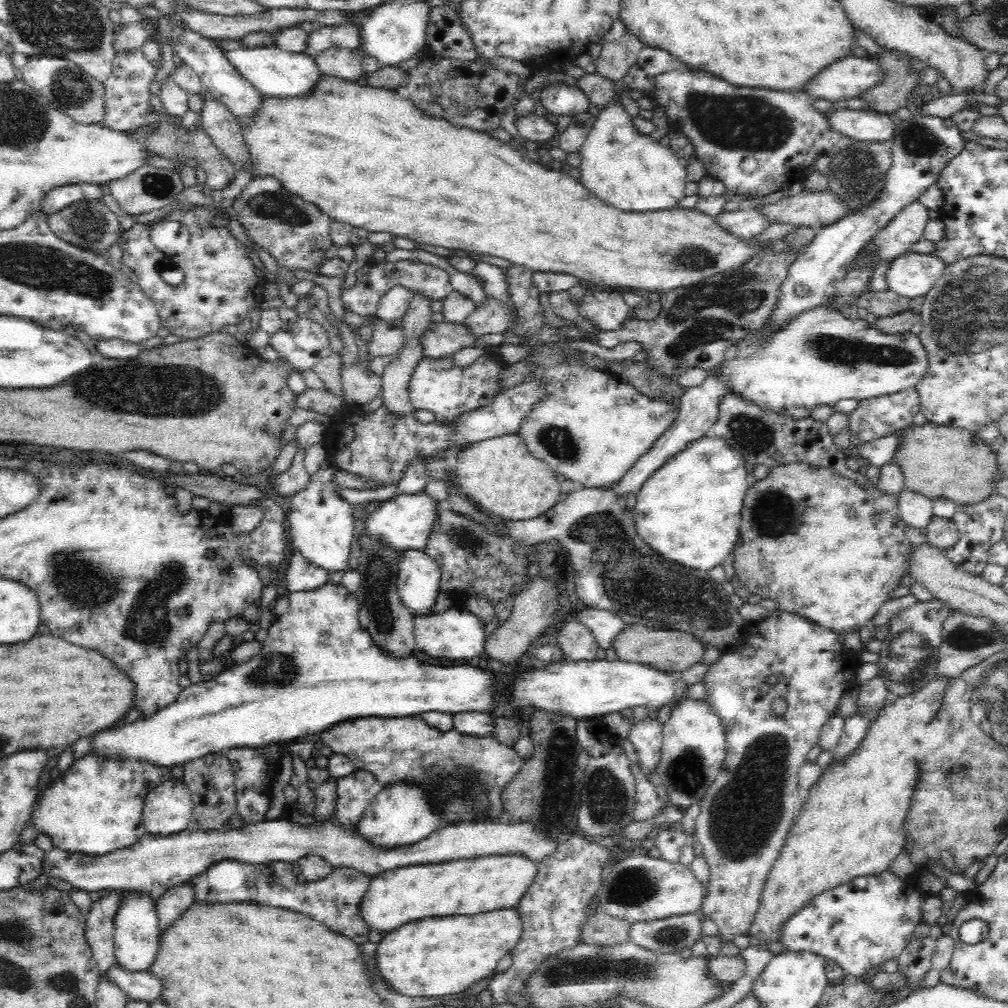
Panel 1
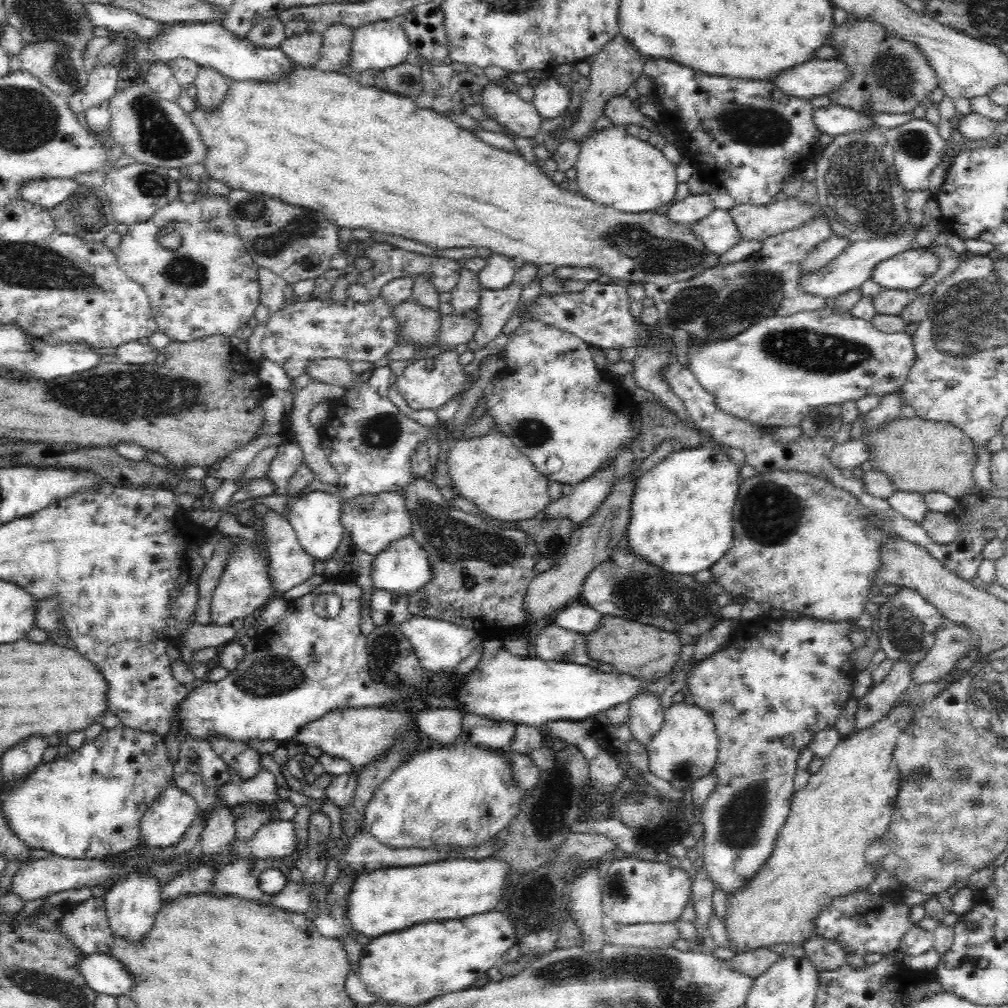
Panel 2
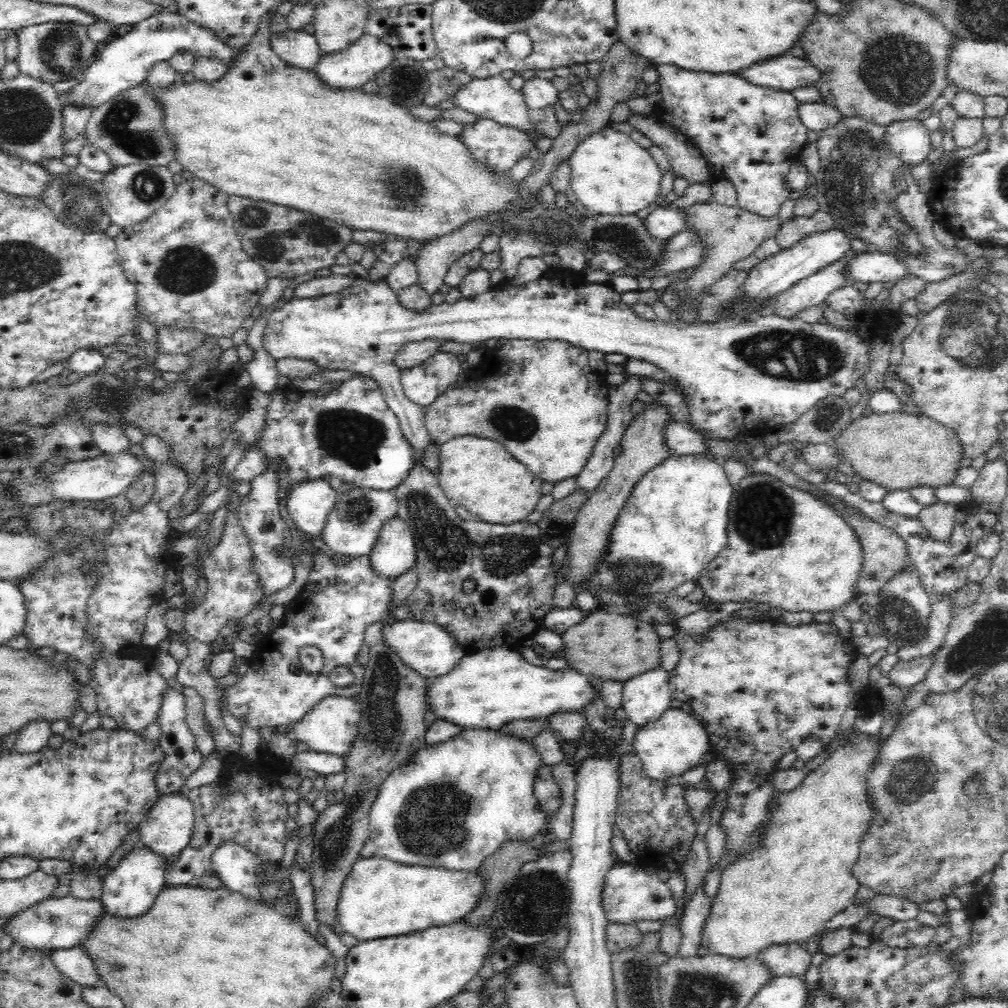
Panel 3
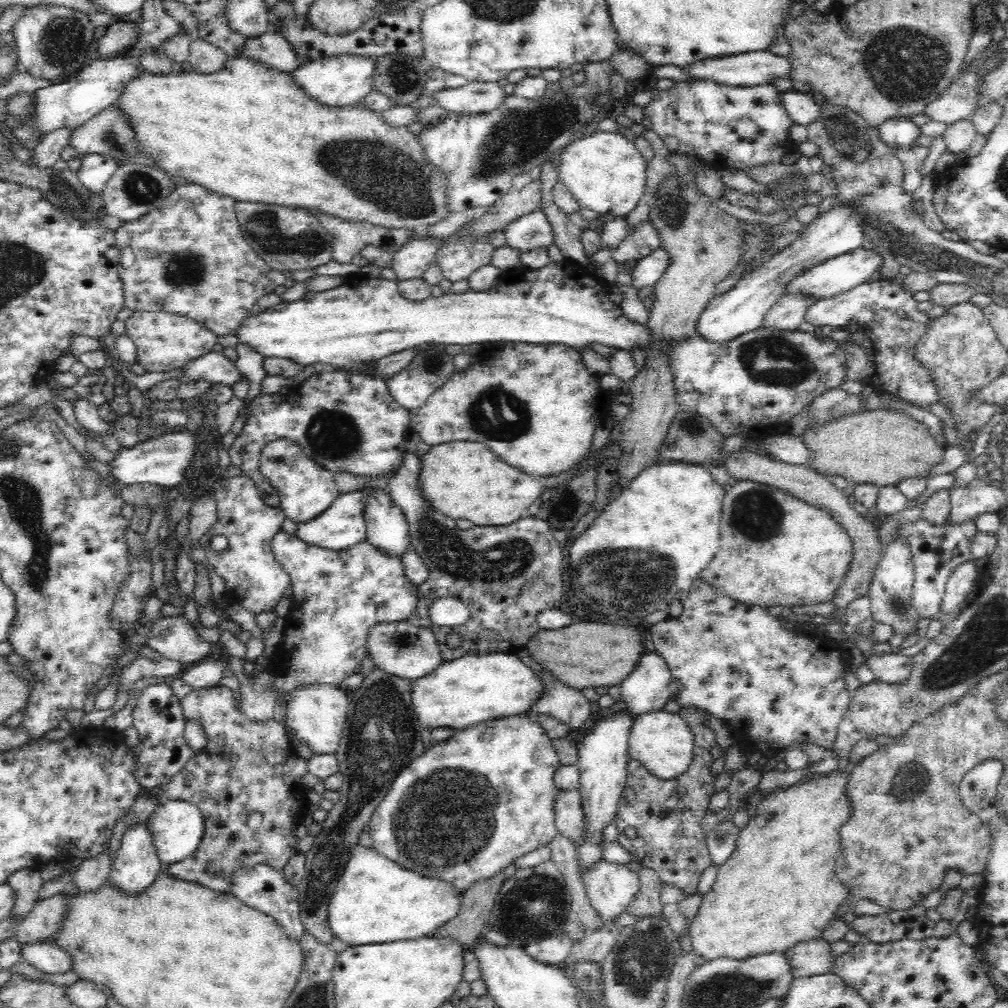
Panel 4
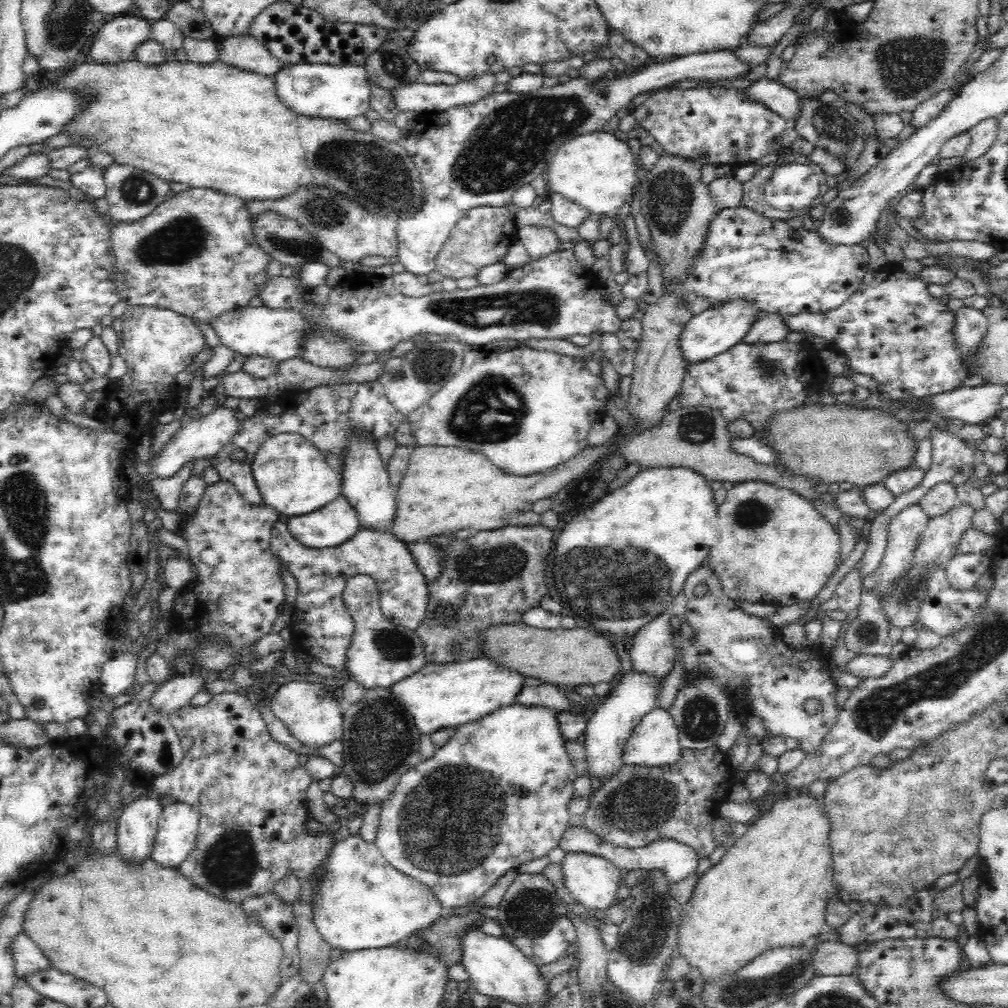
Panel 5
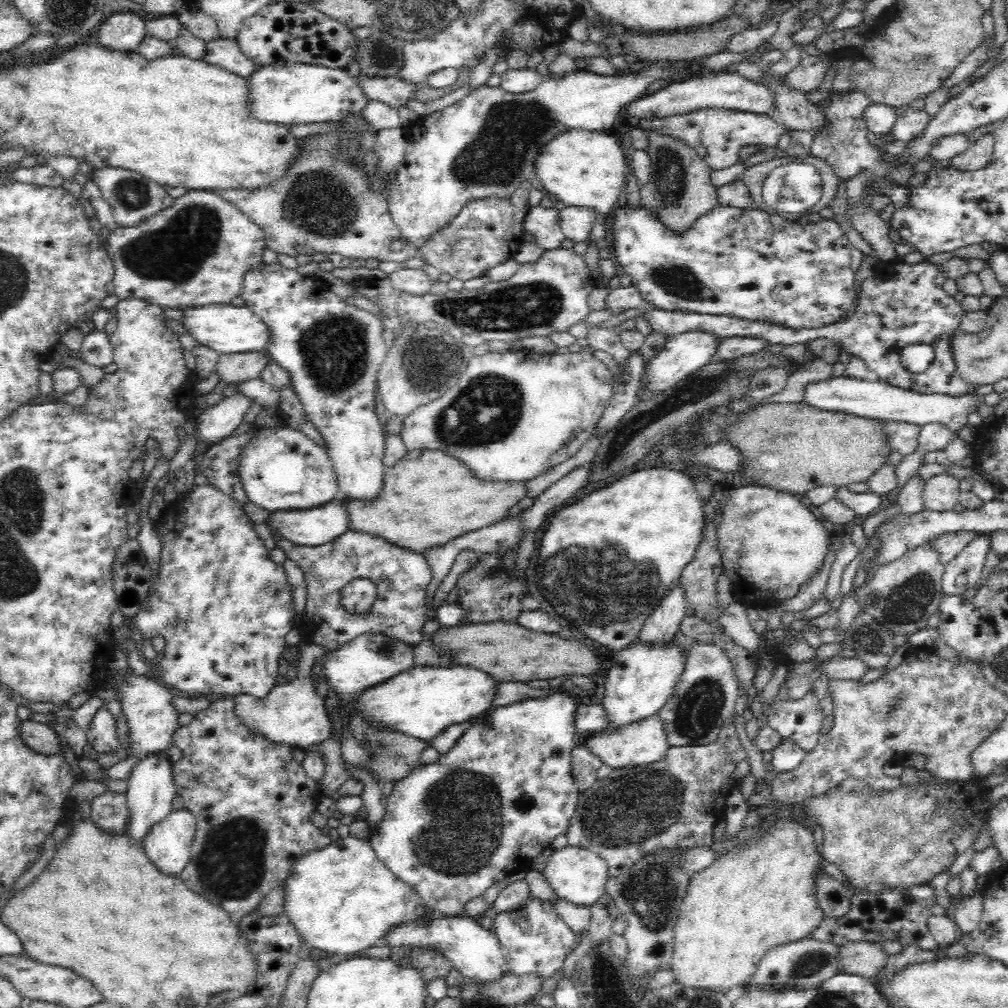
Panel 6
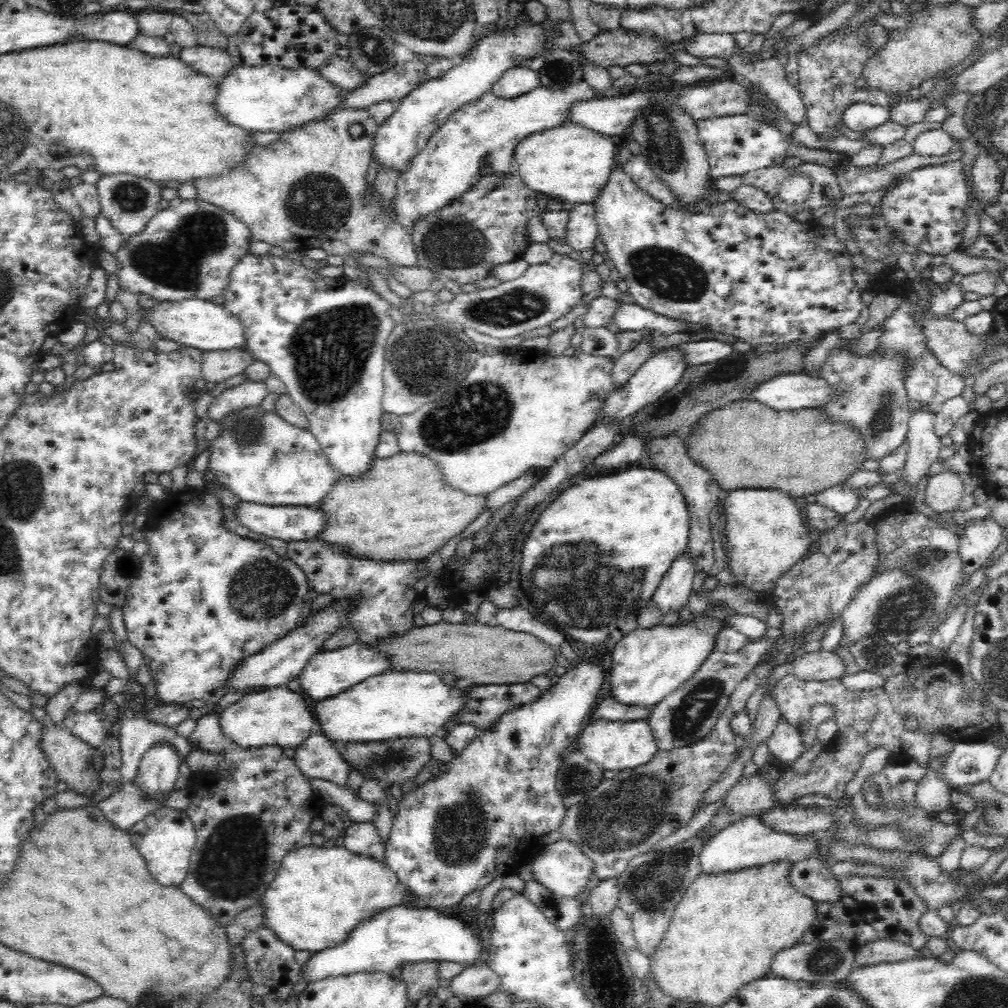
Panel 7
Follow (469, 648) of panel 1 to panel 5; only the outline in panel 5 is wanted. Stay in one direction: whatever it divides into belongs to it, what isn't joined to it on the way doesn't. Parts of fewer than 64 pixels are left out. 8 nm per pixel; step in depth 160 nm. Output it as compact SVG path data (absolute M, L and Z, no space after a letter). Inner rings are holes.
M366 574L348 578L342 594L344 606L354 620L354 634L346 653L346 671L366 690L390 688L404 677L418 672L426 662L423 640L415 631L392 624L384 618L376 581Z

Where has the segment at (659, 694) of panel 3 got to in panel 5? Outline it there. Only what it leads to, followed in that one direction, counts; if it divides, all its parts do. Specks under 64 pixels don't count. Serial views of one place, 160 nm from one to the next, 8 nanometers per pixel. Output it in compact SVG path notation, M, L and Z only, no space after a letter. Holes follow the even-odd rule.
M670 609L658 614L656 618L652 618L650 622L646 622L644 626L641 626L633 636L632 648L629 655L634 670L649 674L657 678L657 680L663 680L668 672L670 672L676 654L672 638L678 636L678 633L670 625L672 615L673 613Z

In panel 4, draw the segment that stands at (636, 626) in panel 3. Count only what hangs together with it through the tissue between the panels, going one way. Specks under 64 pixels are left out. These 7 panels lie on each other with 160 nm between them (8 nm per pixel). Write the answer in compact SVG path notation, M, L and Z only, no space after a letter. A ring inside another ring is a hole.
M580 622L562 630L538 630L524 646L528 655L542 668L556 674L560 682L570 688L596 688L612 686L621 682L639 662L642 638L636 626L624 624L594 624Z

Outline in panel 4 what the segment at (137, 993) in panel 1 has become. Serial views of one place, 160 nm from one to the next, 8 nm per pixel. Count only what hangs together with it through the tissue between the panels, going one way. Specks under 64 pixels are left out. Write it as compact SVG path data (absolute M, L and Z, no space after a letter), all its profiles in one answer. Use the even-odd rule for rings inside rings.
M26 942L20 946L20 961L46 972L46 974L64 974L70 971L72 959L54 943Z

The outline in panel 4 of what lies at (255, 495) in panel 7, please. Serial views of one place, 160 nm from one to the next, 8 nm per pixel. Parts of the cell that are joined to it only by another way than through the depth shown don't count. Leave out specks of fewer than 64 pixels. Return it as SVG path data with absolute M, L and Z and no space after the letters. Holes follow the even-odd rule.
M280 438L266 444L259 456L258 470L270 481L272 488L276 489L278 510L296 523L312 521L312 518L323 514L341 496L334 483L334 473L308 458L300 444L292 439Z

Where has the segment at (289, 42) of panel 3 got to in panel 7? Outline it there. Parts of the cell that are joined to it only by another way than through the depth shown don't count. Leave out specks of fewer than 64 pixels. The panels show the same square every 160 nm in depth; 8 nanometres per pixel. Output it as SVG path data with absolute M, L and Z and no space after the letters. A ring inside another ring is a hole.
M204 44L182 48L178 58L190 69L206 77L226 76L235 66L227 51L220 51L216 46L206 47Z

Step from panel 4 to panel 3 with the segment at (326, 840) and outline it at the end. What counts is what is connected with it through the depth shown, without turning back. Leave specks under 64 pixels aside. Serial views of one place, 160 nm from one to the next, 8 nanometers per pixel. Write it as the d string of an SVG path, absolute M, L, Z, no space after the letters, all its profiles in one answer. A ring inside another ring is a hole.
M384 639L370 648L370 660L366 664L365 675L363 676L366 690L360 694L360 702L364 702L364 718L366 724L361 726L361 736L356 738L356 742L350 748L350 754L346 756L346 775L343 786L344 798L336 803L331 803L319 813L317 822L314 825L316 831L315 852L313 855L313 868L311 880L314 888L314 901L316 901L316 913L319 923L324 923L333 929L337 922L337 902L343 888L346 876L353 870L353 866L360 858L360 852L364 843L369 838L369 810L378 794L381 782L399 764L406 762L412 754L423 749L428 744L425 741L426 724L424 724L424 712L426 712L426 677L420 675L412 668L408 667L402 657L398 655L396 648L389 646Z

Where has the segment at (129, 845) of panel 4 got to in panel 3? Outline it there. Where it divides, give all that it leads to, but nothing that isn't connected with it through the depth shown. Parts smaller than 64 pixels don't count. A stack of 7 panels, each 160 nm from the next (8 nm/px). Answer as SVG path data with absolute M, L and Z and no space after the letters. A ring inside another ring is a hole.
M138 846L133 848L116 865L114 870L108 872L102 882L101 902L103 903L106 915L124 921L134 921L144 914L147 914L154 905L154 900L165 888L165 873L168 866L159 855L150 851L150 848Z

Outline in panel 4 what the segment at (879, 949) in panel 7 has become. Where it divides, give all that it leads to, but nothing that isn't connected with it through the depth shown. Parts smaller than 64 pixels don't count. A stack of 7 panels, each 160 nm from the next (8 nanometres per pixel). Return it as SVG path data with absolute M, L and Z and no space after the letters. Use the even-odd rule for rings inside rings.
M822 937L798 943L784 953L796 978L833 973L831 968L837 958L832 955L830 942Z

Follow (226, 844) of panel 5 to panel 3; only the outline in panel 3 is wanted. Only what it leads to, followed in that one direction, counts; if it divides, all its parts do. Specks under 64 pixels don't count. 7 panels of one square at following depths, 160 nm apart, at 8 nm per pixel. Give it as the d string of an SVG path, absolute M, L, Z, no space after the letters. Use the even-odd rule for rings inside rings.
M243 762L239 771L236 771L230 780L223 780L222 783L230 783L236 792L221 798L219 796L219 788L217 788L216 781L195 787L188 794L188 798L192 801L195 810L195 825L192 829L189 844L180 852L178 860L172 865L168 866L165 873L166 887L182 887L188 886L198 889L216 889L222 887L220 879L214 877L212 867L210 867L210 856L226 839L234 839L237 844L248 848L258 858L262 858L266 862L282 862L285 854L285 840L288 837L286 833L285 823L288 819L289 803L285 800L284 787L277 788L276 778L270 778L270 782L260 782L256 777L250 777L251 763Z

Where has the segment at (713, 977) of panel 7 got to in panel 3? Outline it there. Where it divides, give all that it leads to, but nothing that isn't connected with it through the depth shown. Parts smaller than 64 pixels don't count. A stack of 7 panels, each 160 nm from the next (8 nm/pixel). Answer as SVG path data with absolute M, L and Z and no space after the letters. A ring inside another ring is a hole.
M880 733L851 736L850 742L838 746L818 768L806 775L798 788L776 794L770 802L772 824L764 832L763 850L730 864L721 874L719 891L711 902L711 914L702 932L702 946L711 950L711 954L744 958L770 945L802 943L853 904L861 887L853 874L853 866L862 838L876 818L868 791L870 781L866 778L878 762L883 741Z

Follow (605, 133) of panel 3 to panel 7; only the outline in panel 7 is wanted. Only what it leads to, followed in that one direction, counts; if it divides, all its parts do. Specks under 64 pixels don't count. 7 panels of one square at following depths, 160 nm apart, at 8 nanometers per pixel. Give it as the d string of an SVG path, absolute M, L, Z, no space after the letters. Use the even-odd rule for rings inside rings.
M565 124L540 130L518 142L514 170L528 189L540 196L566 202L592 203L603 189L617 159L618 147L610 138L586 127Z

